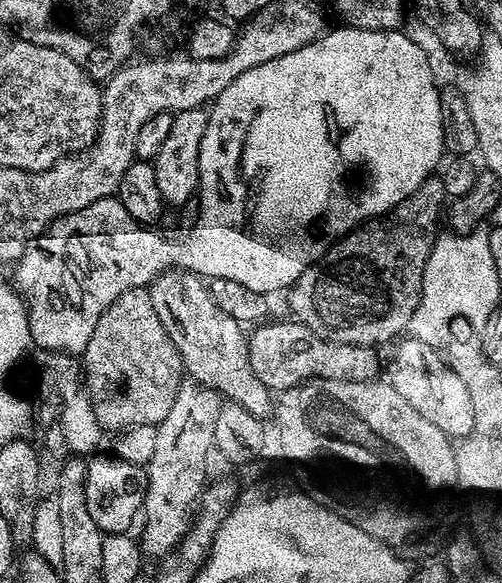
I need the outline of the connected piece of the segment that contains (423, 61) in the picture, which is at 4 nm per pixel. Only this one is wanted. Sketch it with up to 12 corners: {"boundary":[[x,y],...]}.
{"boundary":[[330,28],[208,110],[217,277],[288,290],[442,164],[405,31]]}

